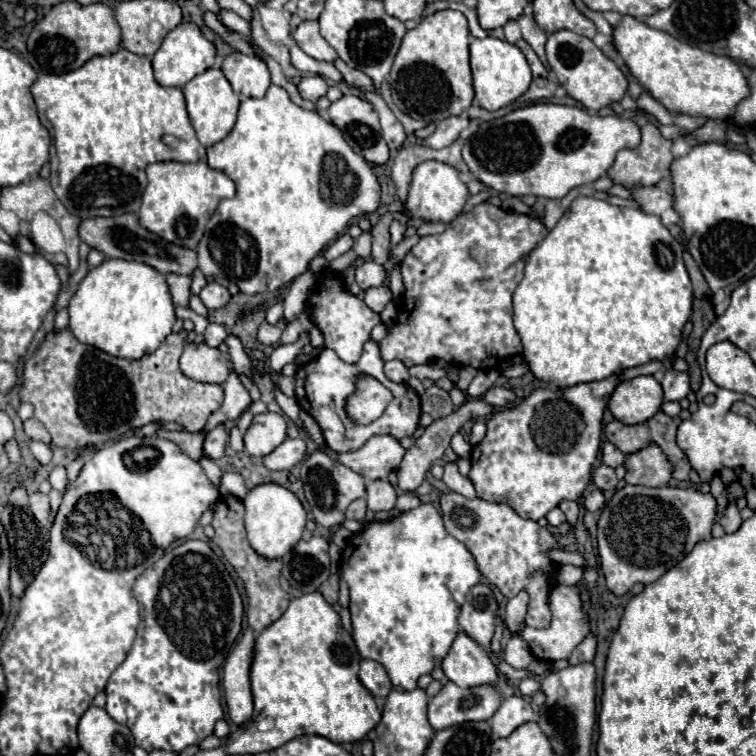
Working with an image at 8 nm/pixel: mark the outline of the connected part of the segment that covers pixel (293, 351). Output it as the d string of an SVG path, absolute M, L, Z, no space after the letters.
M296 341L296 343L292 343L292 345L278 345L278 347L272 351L270 359L268 359L270 369L282 371L282 367L284 367L286 363L292 363L300 351L302 351L302 341Z

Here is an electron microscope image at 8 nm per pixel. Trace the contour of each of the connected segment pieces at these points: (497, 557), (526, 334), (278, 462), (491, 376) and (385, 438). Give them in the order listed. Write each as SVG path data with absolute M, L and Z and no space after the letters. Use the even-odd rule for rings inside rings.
M448 491L440 497L440 509L444 517L446 531L466 545L466 549L474 555L480 573L496 585L504 597L514 597L520 589L526 589L530 595L530 617L526 623L530 627L548 627L550 609L548 609L548 593L550 583L546 573L554 567L554 563L544 557L544 551L552 547L564 547L566 551L574 549L574 535L566 535L562 539L554 539L548 529L540 527L532 519L520 517L506 503L488 503L484 499L466 499L460 493Z
M578 197L572 201L570 209L562 215L562 219L556 223L556 227L546 235L546 239L528 255L526 259L526 269L524 269L524 279L514 291L514 327L518 335L522 337L524 345L524 357L528 361L530 371L534 373L536 379L554 383L560 389L572 387L576 383L590 383L590 381L600 381L606 379L612 373L620 373L628 367L638 367L644 365L652 359L666 359L674 353L674 349L680 343L682 337L682 327L688 321L692 313L692 283L688 277L688 271L684 267L682 259L682 247L680 243L672 237L672 233L662 225L658 215L644 213L638 207L616 207L610 205L608 201L592 199L592 197ZM664 251L664 267L658 263L656 253Z
M286 439L280 443L272 453L262 457L266 469L290 469L292 465L300 463L306 455L306 443L302 439Z
M480 371L480 373L472 379L472 383L470 383L470 387L466 389L466 393L468 393L472 399L482 397L482 395L488 391L488 387L494 385L496 379L498 379L498 371Z
M376 435L358 451L334 453L326 449L326 453L372 481L372 479L386 479L390 471L398 469L406 449L392 435Z

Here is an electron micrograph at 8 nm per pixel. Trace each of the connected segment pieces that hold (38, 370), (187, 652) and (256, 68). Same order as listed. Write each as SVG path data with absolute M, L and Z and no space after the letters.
M68 327L50 331L24 361L20 401L34 405L34 417L50 431L56 447L80 449L88 443L106 443L152 421L176 421L186 431L198 433L222 405L224 389L194 381L180 371L178 359L188 343L186 337L186 329L170 333L158 351L130 361L80 343Z
M192 539L168 551L160 561L146 569L134 583L134 597L142 605L142 645L134 645L122 665L114 669L106 685L108 715L126 723L136 745L152 751L164 749L180 753L188 745L198 745L212 735L214 723L224 717L220 703L220 663L224 663L242 625L242 599L222 561L208 543Z
M234 51L224 57L222 71L230 81L234 93L242 99L262 97L270 87L268 67L258 57L250 57L240 51Z

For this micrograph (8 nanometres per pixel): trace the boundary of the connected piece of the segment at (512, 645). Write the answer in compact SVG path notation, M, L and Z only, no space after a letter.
M512 635L504 647L504 659L516 669L526 669L534 657L528 651L528 643L524 643L524 639L520 639L518 635Z

